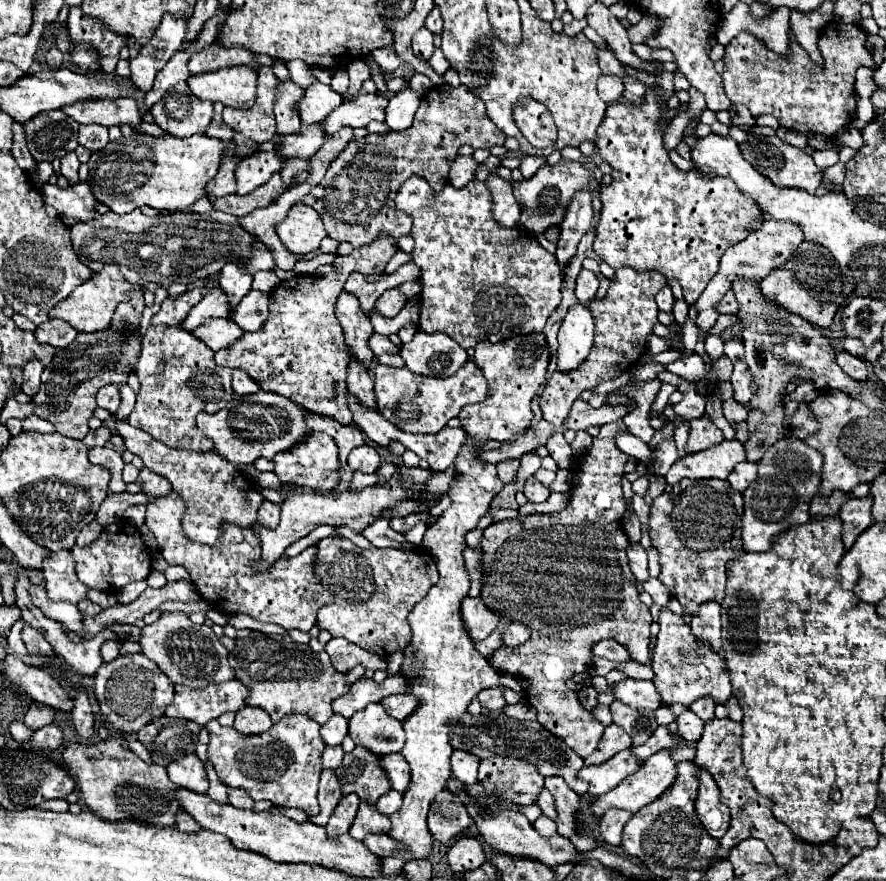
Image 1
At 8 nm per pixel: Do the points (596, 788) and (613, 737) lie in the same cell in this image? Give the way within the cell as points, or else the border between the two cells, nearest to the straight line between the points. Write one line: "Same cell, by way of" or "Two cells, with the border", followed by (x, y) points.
Two cells, with the border (585, 765), (601, 764), (612, 758), (614, 754), (631, 749)

